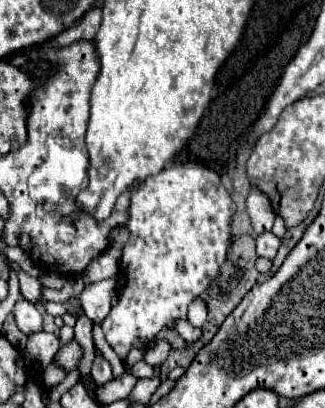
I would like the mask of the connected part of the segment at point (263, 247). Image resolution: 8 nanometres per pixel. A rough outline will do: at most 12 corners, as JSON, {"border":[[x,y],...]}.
{"border":[[272,232],[256,238],[258,256],[274,260],[280,238]]}

